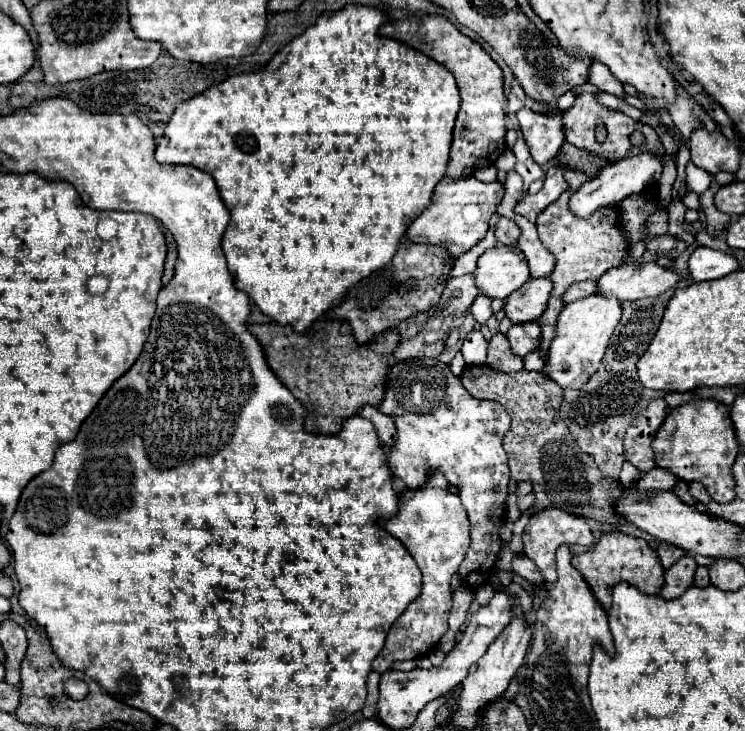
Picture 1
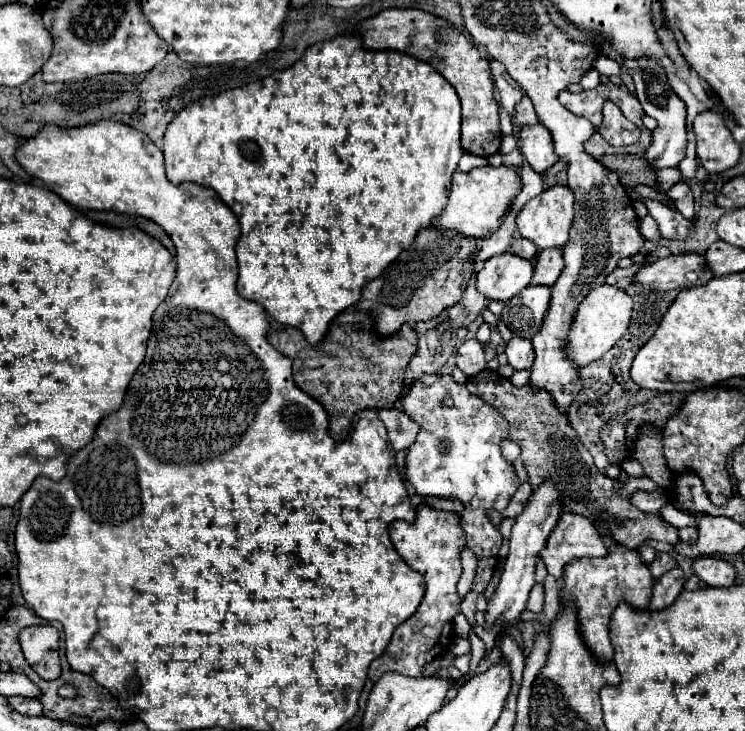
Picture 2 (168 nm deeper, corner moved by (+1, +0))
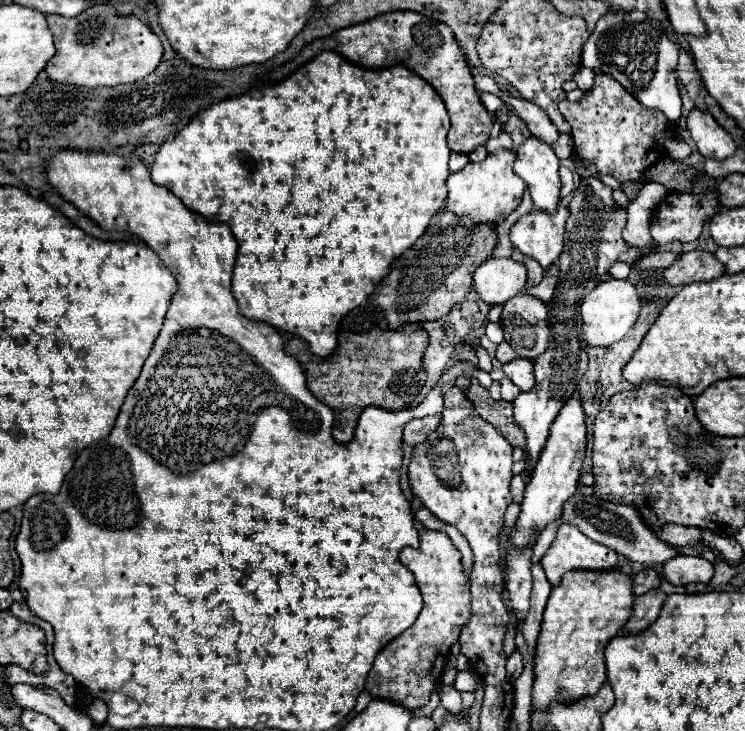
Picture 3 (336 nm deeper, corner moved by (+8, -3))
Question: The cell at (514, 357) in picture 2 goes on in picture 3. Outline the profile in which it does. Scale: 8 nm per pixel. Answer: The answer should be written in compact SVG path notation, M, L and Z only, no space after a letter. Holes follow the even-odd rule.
M516 359L516 361L506 363L504 373L506 377L512 379L514 385L520 387L520 391L532 391L532 387L536 385L532 363L528 359Z

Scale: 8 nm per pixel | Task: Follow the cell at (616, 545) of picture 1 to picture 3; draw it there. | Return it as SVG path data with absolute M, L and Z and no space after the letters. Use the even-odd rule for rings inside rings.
M618 569L602 573L568 571L562 577L562 583L548 597L542 629L536 639L530 715L546 711L554 701L572 703L600 691L606 683L604 647L632 615L632 603L632 579Z

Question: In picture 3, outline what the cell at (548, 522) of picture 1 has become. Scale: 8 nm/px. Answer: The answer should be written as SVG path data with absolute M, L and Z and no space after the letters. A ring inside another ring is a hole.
M564 523L550 549L542 557L544 573L550 585L560 585L562 575L574 569L588 569L588 571L610 571L618 567L618 553L588 539L580 533L574 525Z

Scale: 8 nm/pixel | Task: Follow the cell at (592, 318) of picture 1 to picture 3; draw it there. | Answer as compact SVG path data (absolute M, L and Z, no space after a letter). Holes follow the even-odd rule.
M608 279L602 281L594 287L594 291L584 299L582 303L582 331L584 331L584 341L592 347L608 347L616 341L620 341L628 329L636 323L640 313L640 295L628 279Z

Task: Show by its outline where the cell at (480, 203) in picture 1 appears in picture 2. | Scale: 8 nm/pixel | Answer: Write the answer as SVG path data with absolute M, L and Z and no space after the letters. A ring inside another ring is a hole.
M487 164L483 168L473 168L467 174L455 172L449 202L443 208L443 212L433 220L433 226L435 230L455 230L463 236L485 240L501 226L501 220L513 198L519 194L519 190L521 190L521 180L515 168L507 166L493 168Z

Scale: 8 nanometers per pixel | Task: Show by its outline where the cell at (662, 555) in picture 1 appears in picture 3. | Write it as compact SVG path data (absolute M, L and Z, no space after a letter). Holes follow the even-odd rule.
M644 569L644 571L636 573L636 577L632 581L634 595L644 595L644 593L658 589L658 587L660 587L660 577L656 575L654 569Z

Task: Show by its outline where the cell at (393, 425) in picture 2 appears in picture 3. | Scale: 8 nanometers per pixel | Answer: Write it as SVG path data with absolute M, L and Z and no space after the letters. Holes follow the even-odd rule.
M440 413L438 415L422 417L422 419L412 419L404 427L404 443L412 445L412 447L418 445L418 443L424 443L424 439L428 439L428 435L438 429L440 421L442 421Z

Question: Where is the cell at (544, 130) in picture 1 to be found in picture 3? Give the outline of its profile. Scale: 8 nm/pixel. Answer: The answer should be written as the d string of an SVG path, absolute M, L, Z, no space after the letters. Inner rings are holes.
M530 137L516 149L514 171L526 181L538 211L552 213L560 201L562 181L558 175L558 157L554 149L536 137Z

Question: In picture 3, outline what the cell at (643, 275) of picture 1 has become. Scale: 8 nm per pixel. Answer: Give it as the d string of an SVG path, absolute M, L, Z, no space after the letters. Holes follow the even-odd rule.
M710 251L684 253L672 267L664 271L670 285L688 285L694 281L712 281L726 273L726 267Z

